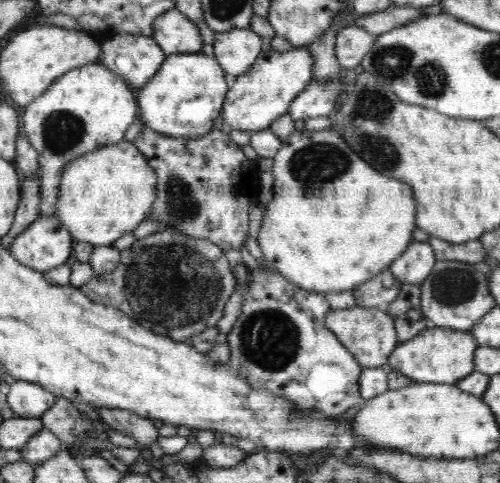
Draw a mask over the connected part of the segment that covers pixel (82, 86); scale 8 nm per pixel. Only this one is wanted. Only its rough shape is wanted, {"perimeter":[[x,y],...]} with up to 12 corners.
{"perimeter":[[100,61],[52,82],[22,115],[39,153],[40,216],[63,167],[114,145],[138,116]]}

